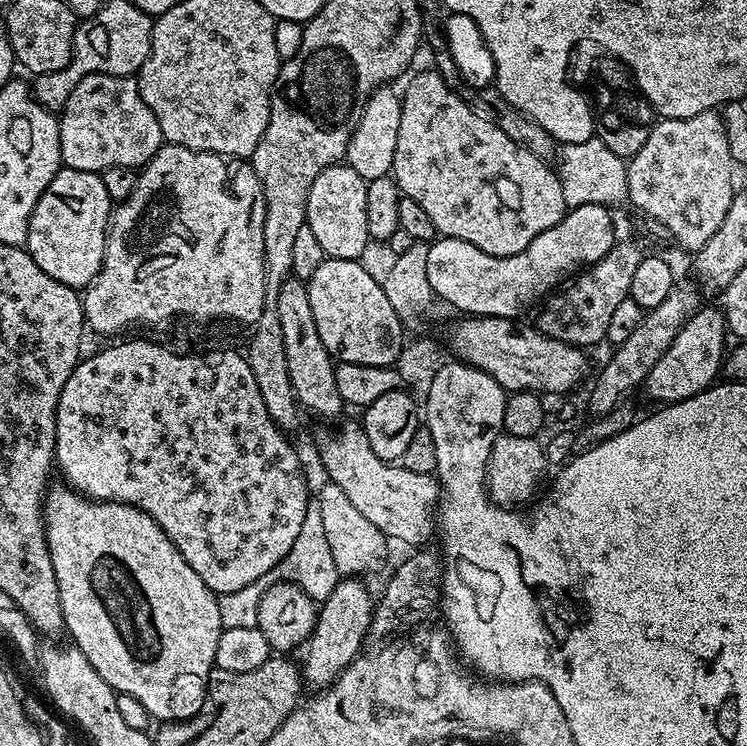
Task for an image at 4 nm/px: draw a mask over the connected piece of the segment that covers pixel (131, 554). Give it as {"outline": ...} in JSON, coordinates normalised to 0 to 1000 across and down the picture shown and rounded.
{"outline":[[[71,647],[59,661],[56,680],[59,684],[59,714],[67,737],[67,753],[72,753],[72,775],[78,775],[78,796],[83,802],[86,839],[90,851],[96,851],[95,862],[104,871],[110,871],[110,877],[115,877],[115,887],[120,887],[120,893],[126,893],[126,898],[131,898],[131,903],[137,903],[137,909],[146,917],[151,928],[174,930],[174,936],[185,936],[185,941],[190,941],[190,946],[195,946],[195,952],[203,958],[205,966],[252,965],[260,957],[265,957],[273,934],[278,930],[278,906],[289,894],[292,855],[301,843],[297,830],[293,828],[290,795],[282,794],[276,786],[276,780],[270,780],[270,775],[265,775],[265,769],[260,769],[260,764],[254,764],[254,753],[249,753],[249,748],[244,748],[238,732],[233,732],[233,727],[228,727],[228,721],[222,721],[217,705],[212,705],[212,700],[206,700],[206,694],[201,694],[201,689],[179,680],[178,676],[157,676],[154,670],[120,670],[118,666],[107,664],[90,647],[79,647]]]}

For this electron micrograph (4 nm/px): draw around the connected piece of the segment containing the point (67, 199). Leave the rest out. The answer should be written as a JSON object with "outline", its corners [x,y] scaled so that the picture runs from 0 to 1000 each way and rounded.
{"outline":[[[82,224],[67,249],[62,249],[56,265],[51,265],[46,287],[40,287],[35,331],[46,351],[51,351],[67,373],[88,383],[103,389],[116,386],[139,350],[145,292],[151,277],[135,232]]]}

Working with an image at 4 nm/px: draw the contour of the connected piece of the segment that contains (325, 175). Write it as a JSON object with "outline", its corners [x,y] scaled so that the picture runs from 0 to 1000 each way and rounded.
{"outline":[[[465,218],[443,220],[426,239],[420,239],[420,249],[415,249],[415,265],[410,271],[412,294],[410,304],[420,308],[420,319],[431,328],[435,345],[447,349],[482,349],[486,338],[495,328],[495,318],[490,308],[490,255],[493,243],[467,225]]]}

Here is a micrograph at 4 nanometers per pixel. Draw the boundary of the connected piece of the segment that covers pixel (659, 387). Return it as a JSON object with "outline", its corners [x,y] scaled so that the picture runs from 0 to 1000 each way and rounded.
{"outline":[[[937,412],[908,442],[902,458],[897,458],[897,469],[892,469],[892,475],[886,475],[876,496],[870,496],[865,511],[869,528],[884,536],[878,539],[904,542],[908,536],[917,536],[952,520],[960,513],[967,499],[967,489],[972,481],[969,450],[975,449],[975,433],[969,429],[968,417],[963,412]]]}

